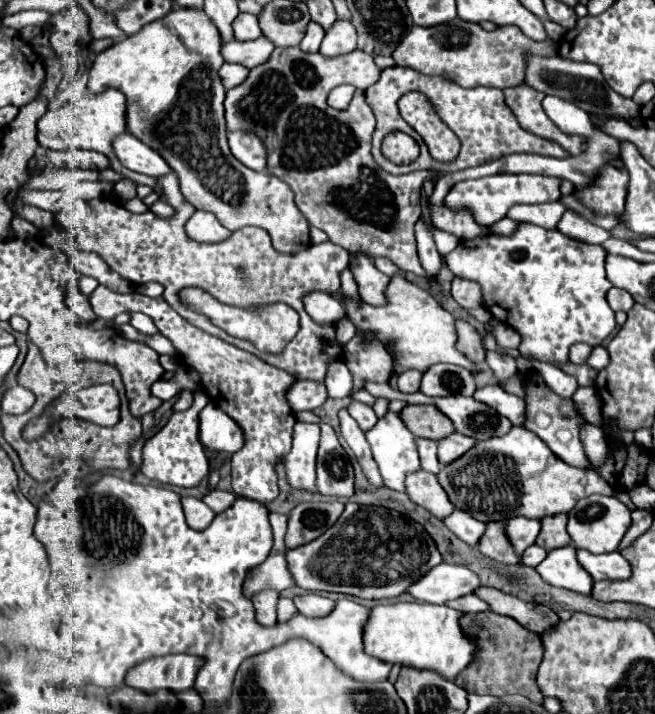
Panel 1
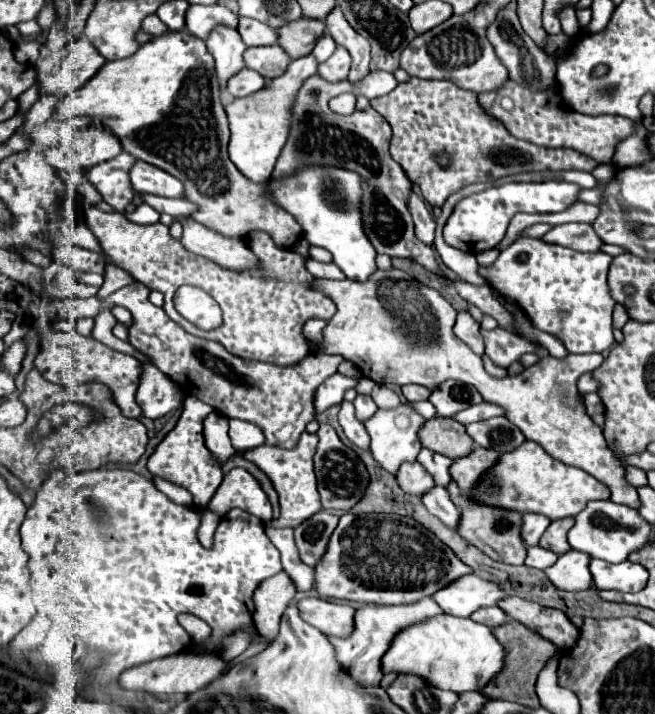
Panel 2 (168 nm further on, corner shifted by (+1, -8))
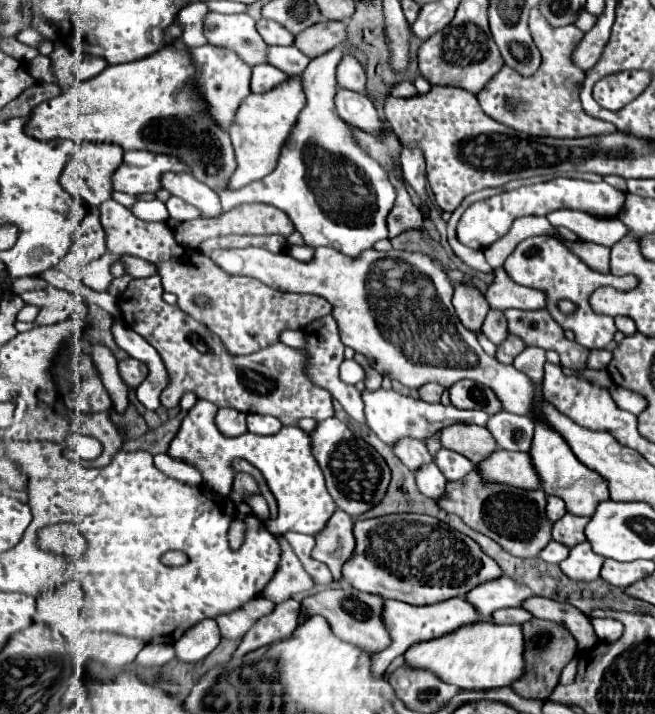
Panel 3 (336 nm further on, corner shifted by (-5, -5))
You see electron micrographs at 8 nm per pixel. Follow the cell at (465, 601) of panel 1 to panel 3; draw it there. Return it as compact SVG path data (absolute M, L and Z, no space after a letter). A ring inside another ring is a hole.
M516 607L516 609L500 609L500 611L496 611L494 615L492 615L492 619L496 621L496 623L526 623L526 621L530 621L532 619L532 615L526 611L526 609L522 609L522 607Z

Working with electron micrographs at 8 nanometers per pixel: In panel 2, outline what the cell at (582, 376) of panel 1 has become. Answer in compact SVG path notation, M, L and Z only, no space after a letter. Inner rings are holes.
M502 328L482 330L482 338L486 344L486 354L492 358L494 364L504 366L504 368L508 368L512 362L516 362L526 352L538 354L540 359L549 355L545 348L530 344L522 340L520 336L514 336Z

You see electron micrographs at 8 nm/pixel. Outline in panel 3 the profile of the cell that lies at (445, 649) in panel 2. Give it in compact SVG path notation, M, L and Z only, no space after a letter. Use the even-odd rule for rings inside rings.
M480 621L480 625L464 625L456 633L446 633L432 641L412 645L406 653L406 665L414 669L430 669L442 681L460 689L496 689L506 687L522 675L524 641L520 625L496 625Z

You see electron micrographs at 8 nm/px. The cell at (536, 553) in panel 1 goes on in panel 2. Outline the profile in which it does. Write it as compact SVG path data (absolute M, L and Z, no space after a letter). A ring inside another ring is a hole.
M532 546L532 548L528 548L526 564L532 566L532 568L546 570L546 568L550 568L556 560L558 560L558 554L552 552L552 550L546 550L546 548L540 548L540 546Z

